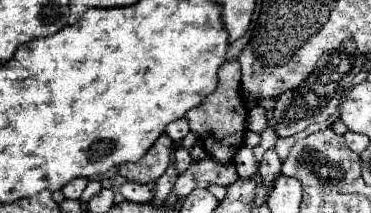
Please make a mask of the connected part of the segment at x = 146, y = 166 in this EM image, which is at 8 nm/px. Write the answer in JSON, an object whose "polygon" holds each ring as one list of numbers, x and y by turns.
{"polygon":[[161,134,157,142,149,148,141,162,117,166,119,174,131,182,155,182,169,166,169,156,173,150,173,140,167,134]]}

